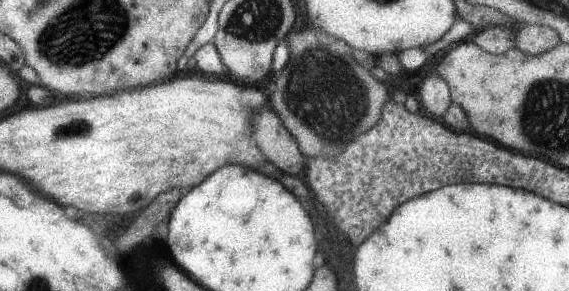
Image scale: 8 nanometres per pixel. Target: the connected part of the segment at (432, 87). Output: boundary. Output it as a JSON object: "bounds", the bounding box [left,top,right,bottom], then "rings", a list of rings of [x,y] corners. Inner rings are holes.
{"bounds":[418,71,452,116],"rings":[[[436,71],[425,76],[425,80],[418,86],[418,90],[420,91],[421,107],[435,116],[443,116],[452,104],[449,86]]]}

